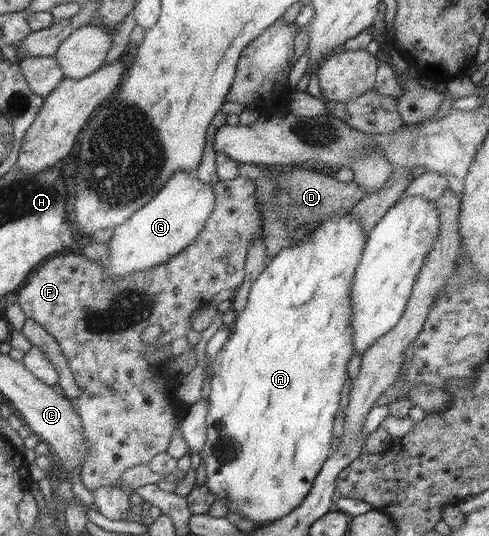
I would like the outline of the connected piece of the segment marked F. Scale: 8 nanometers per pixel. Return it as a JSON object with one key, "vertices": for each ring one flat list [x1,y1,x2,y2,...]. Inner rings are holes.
{"vertices":[[237,175,233,179,218,180,213,185,216,199,214,209,206,218,197,238,166,263,144,271,134,271,120,279,102,279,102,259,90,261,81,254,56,254,42,263,37,273,30,275,17,293,16,303,24,312,25,319,36,321,57,341,80,391,78,398,71,403,80,417,80,433,84,435,87,446,81,457,79,475,81,483,90,492,98,487,117,487,131,496,134,492,117,485,121,473,136,465,147,465,154,455,166,452,172,430,180,429,186,405,174,395,180,376,168,371,170,357,162,359,158,352,168,342,186,335,192,329,190,315,195,309,205,306,212,295,222,289,236,289,242,283,246,275,244,265,248,247,253,239,263,233,252,179],[154,323,162,327,162,332,154,347,150,347,142,342,140,335,148,325]]}

